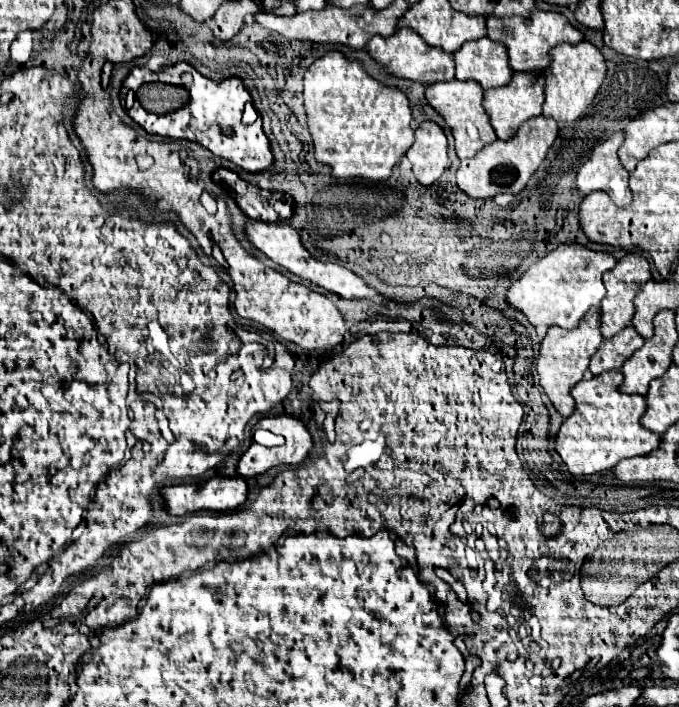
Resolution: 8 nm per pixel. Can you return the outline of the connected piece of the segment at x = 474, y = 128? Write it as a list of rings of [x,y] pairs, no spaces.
[[[459,79],[437,81],[435,85],[427,87],[425,95],[427,95],[429,105],[435,107],[439,115],[443,115],[443,119],[447,121],[447,127],[453,129],[455,151],[461,159],[473,157],[479,149],[483,149],[485,145],[489,145],[497,139],[495,129],[491,127],[491,119],[487,117],[487,111],[483,109],[485,91],[477,81],[459,81]]]

